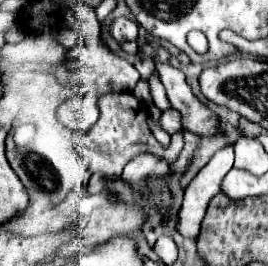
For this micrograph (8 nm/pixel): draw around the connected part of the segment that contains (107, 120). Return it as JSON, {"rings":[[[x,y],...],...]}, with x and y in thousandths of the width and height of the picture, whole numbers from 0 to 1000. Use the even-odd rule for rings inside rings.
{"rings":[[[403,350],[403,357],[381,357],[381,372],[366,380],[366,402],[373,402],[366,462],[336,485],[336,500],[291,508],[291,568],[321,575],[343,643],[381,643],[396,658],[396,673],[425,673],[425,665],[440,665],[455,650],[463,620],[493,590],[522,583],[522,575],[604,583],[627,613],[657,605],[664,575],[687,553],[679,492],[642,515],[642,538],[627,553],[597,545],[575,523],[575,508],[560,500],[560,485],[552,485],[552,462],[545,462],[552,455],[552,410],[545,410],[545,395],[530,380],[515,380],[493,350]]]}

